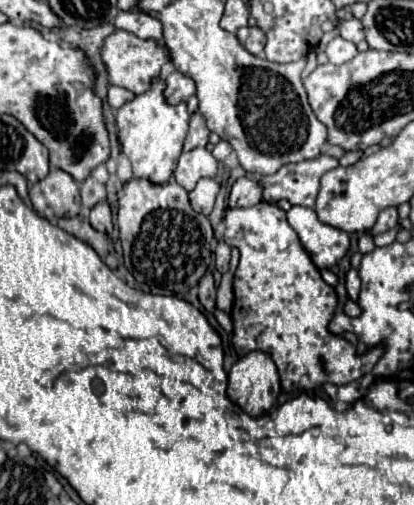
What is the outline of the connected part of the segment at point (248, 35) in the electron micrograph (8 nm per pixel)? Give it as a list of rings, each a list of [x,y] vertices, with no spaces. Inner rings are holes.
[[[244,26],[244,28],[240,28],[240,30],[236,32],[236,36],[238,36],[240,44],[242,44],[250,54],[254,54],[254,56],[260,56],[260,54],[262,54],[264,44],[266,44],[266,36],[264,36],[264,32],[262,32],[260,28],[256,28],[256,26]]]

